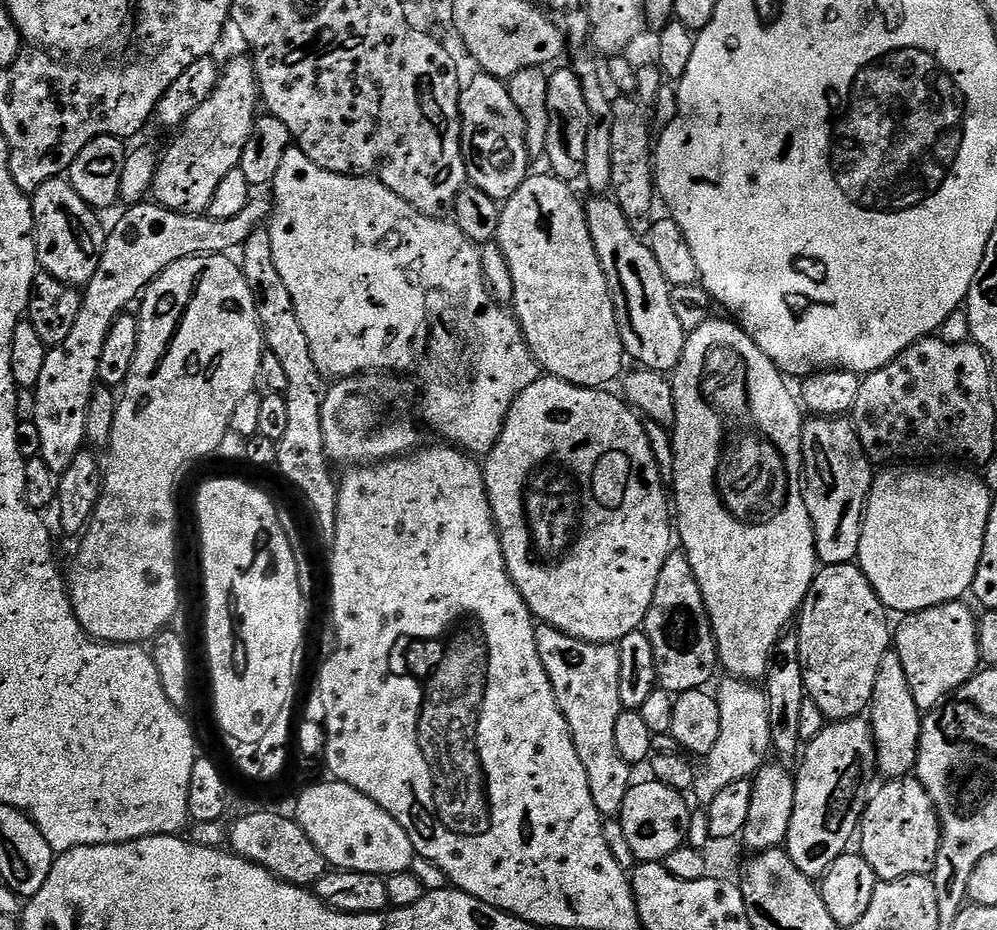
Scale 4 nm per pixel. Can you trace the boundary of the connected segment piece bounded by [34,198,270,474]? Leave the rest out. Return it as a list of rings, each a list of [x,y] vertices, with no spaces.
[[[253,198],[248,201],[246,210],[235,218],[211,220],[207,214],[187,216],[163,208],[155,202],[133,204],[123,209],[120,221],[104,237],[104,253],[100,255],[98,270],[94,278],[83,289],[80,298],[78,319],[74,322],[69,336],[58,346],[48,350],[46,363],[34,389],[36,395],[36,440],[40,443],[40,460],[53,474],[65,472],[74,458],[86,444],[86,410],[90,404],[92,391],[98,386],[98,362],[102,358],[102,346],[106,346],[106,334],[119,316],[125,315],[128,303],[135,301],[156,277],[162,275],[174,262],[191,256],[223,256],[243,249],[246,238],[255,228],[261,227],[269,219],[270,204],[267,199]]]

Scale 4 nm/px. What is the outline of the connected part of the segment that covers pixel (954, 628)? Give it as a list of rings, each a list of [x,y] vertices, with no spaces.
[[[953,602],[913,612],[901,620],[904,621],[900,629],[897,627],[894,632],[894,650],[906,670],[914,702],[922,710],[931,710],[959,690],[981,667],[978,616],[964,602]]]

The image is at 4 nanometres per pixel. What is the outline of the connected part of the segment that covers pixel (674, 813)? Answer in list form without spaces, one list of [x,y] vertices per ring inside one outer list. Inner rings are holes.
[[[648,780],[645,784],[633,783],[629,787],[626,798],[622,802],[622,810],[618,817],[625,831],[626,839],[630,844],[635,859],[640,862],[663,862],[667,856],[674,854],[674,850],[685,847],[684,835],[688,832],[688,827],[692,824],[692,816],[688,813],[688,804],[684,801],[685,793],[677,790],[667,782],[659,784],[656,780]]]

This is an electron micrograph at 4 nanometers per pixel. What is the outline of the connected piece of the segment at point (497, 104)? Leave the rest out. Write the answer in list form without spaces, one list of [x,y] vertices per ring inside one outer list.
[[[481,72],[475,75],[460,91],[460,149],[469,183],[490,198],[503,202],[517,192],[530,174],[525,120],[515,106],[507,85],[499,77]]]

